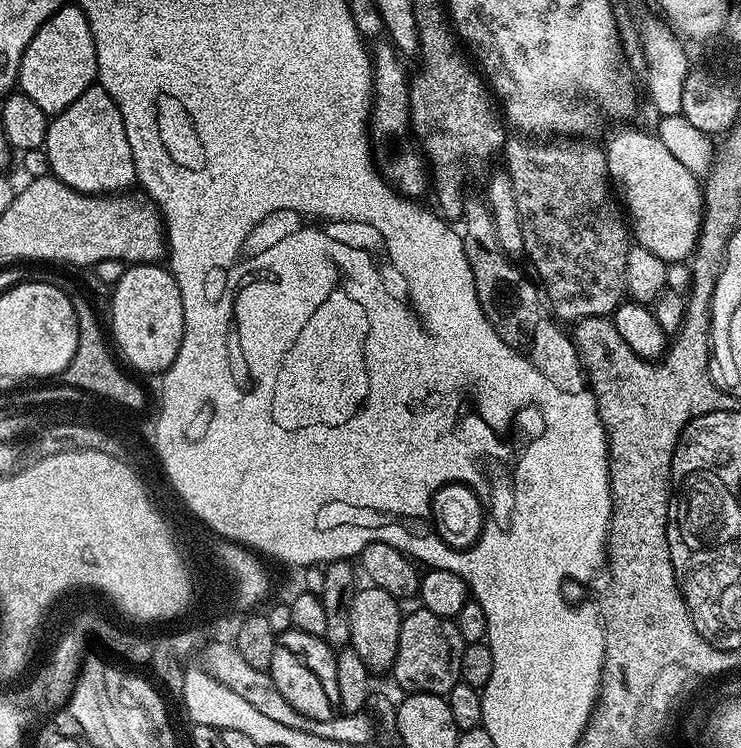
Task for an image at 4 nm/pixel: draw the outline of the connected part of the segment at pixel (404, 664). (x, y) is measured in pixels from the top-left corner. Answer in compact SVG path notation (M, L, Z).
M416 606L412 613L400 622L398 654L390 673L405 689L405 693L425 692L447 697L454 686L461 683L460 667L465 642L455 619L447 620L438 614L430 614L423 606Z

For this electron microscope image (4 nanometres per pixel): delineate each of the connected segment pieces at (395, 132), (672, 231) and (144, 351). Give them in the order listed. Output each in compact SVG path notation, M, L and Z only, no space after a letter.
M391 43L371 45L372 115L368 118L368 134L374 163L384 180L402 196L420 198L430 188L430 165L417 141L410 135L409 73L404 73L405 61Z
M636 128L618 129L606 143L606 155L608 175L618 189L623 207L630 217L635 243L664 260L666 265L687 261L696 251L700 228L704 225L704 194L697 173L686 170L686 166L682 166L682 162L678 162L678 158L674 158L674 154L670 154L670 150L666 150L666 146L662 146L662 142L651 131L639 132Z
M159 263L133 264L125 267L122 278L111 292L110 336L118 352L120 347L119 355L123 363L133 373L163 374L174 362L184 337L184 307L178 282L173 278L171 271Z

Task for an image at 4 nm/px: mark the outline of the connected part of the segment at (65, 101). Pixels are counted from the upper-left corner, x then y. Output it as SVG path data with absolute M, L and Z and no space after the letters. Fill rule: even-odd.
M68 2L30 38L30 46L22 54L18 88L51 118L66 110L76 98L82 98L85 90L97 83L97 70L94 34L86 14L79 3Z

